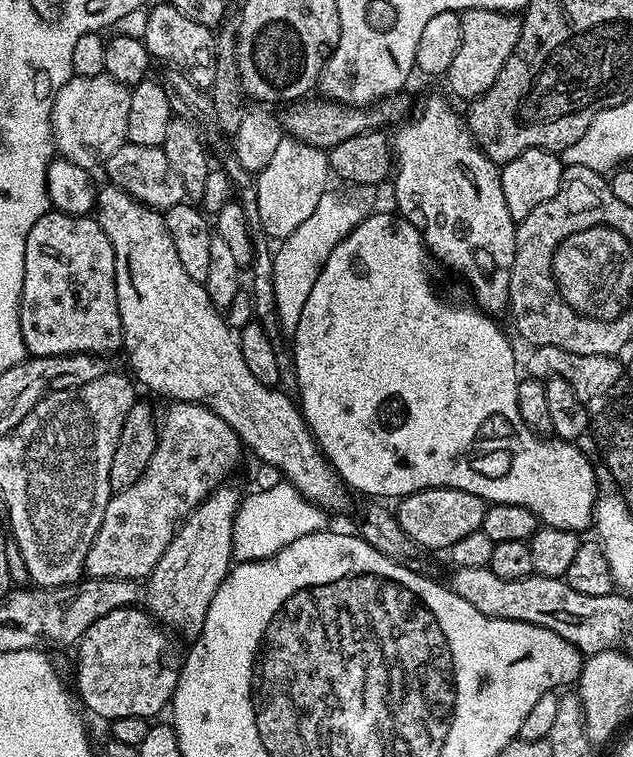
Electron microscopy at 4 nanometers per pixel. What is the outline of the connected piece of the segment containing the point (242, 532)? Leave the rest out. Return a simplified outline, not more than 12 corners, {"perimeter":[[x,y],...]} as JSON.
{"perimeter":[[293,484],[252,490],[234,518],[233,557],[270,558],[325,531],[325,509]]}

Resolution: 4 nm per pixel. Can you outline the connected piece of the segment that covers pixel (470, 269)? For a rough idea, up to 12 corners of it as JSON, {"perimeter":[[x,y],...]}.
{"perimeter":[[440,96],[390,140],[425,245],[505,311],[517,221]]}

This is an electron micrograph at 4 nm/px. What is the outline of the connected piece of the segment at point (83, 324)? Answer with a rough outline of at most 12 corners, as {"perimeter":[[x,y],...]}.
{"perimeter":[[50,210],[26,234],[28,356],[124,343],[114,246]]}

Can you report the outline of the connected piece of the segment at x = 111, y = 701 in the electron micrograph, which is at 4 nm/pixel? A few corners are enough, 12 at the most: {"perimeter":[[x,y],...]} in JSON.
{"perimeter":[[140,606],[75,649],[74,692],[105,722],[171,705],[182,652]]}

